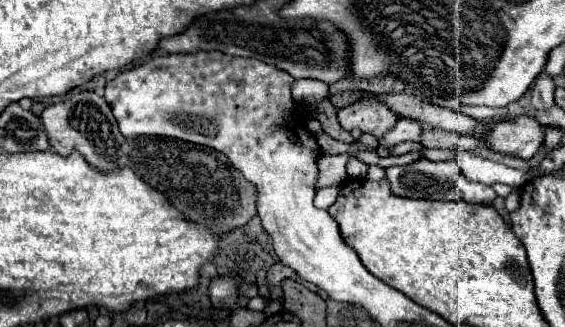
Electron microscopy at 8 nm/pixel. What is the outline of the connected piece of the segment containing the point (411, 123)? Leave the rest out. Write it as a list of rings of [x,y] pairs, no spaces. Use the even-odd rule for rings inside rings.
[[[401,117],[395,125],[395,129],[385,137],[385,147],[391,149],[393,145],[401,143],[401,141],[419,141],[421,137],[421,123],[417,123],[415,119],[409,117]]]

